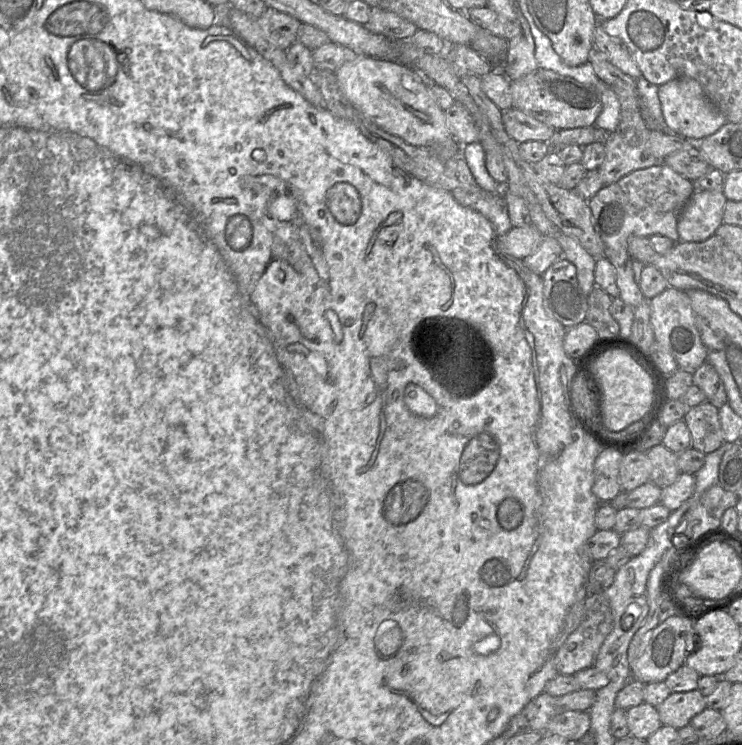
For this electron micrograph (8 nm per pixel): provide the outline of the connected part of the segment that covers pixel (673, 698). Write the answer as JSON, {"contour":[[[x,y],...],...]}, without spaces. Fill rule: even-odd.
{"contour":[[[698,690],[671,692],[657,706],[663,725],[676,729],[690,725],[691,719],[706,708],[706,697]]]}

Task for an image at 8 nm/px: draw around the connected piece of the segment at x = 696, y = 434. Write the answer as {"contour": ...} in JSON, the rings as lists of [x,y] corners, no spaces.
{"contour":[[[709,401],[689,408],[684,415],[691,434],[691,447],[709,454],[724,444],[719,409]]]}

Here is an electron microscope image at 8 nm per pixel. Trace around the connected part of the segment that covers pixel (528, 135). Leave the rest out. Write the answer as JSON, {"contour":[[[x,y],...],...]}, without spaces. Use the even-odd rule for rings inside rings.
{"contour":[[[514,108],[502,111],[502,122],[507,135],[519,144],[528,141],[548,144],[556,132],[554,128]]]}

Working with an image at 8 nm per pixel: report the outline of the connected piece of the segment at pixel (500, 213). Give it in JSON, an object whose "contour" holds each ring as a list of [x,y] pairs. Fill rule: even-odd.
{"contour":[[[455,189],[451,194],[460,205],[482,214],[492,224],[497,236],[503,236],[513,227],[501,194],[468,192],[462,189]]]}

